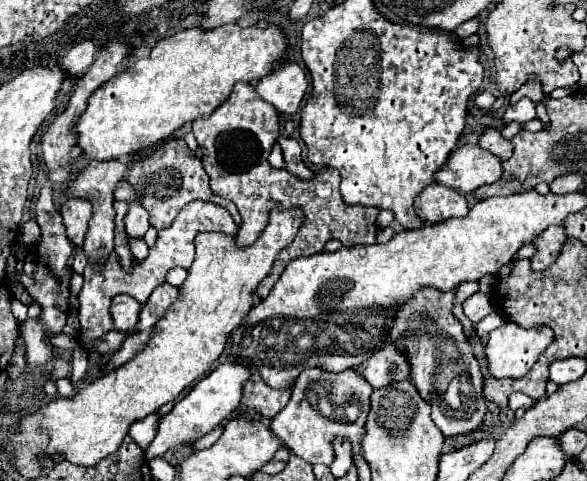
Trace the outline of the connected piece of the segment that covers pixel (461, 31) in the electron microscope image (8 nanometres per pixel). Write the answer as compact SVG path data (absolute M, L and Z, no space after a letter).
M472 18L472 20L464 22L462 26L458 26L458 28L456 28L456 34L458 34L460 38L466 38L466 36L470 36L470 34L476 34L476 32L478 32L478 26L480 26L480 20L478 20L478 18Z

